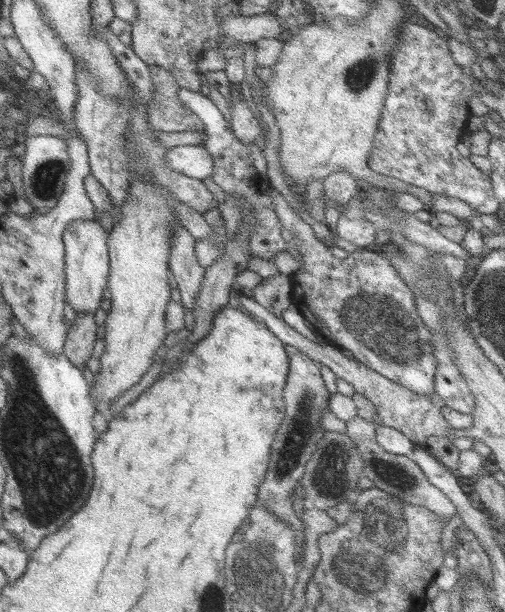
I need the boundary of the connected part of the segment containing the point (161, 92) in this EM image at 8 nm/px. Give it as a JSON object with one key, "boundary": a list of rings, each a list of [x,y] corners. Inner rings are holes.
{"boundary":[[[159,66],[149,67],[154,97],[148,105],[146,122],[151,129],[162,132],[192,131],[203,133],[204,125],[196,115],[180,104],[177,98],[179,84],[173,74]]]}

